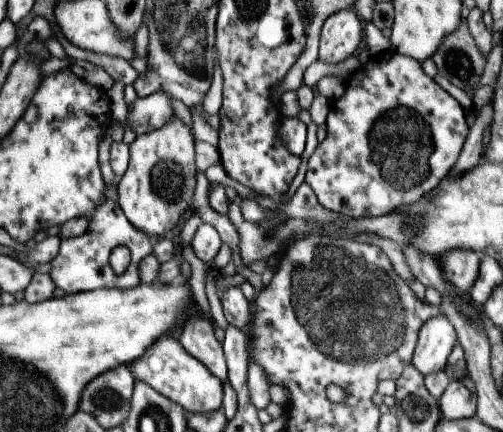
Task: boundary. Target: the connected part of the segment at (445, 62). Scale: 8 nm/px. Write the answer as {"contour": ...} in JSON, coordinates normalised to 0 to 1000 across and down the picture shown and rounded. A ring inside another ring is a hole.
{"contour":[[[924,44],[873,97],[857,139],[865,144],[871,176],[889,181],[930,220],[940,220],[942,199],[952,199],[966,146],[966,132],[944,106],[930,74]]]}

